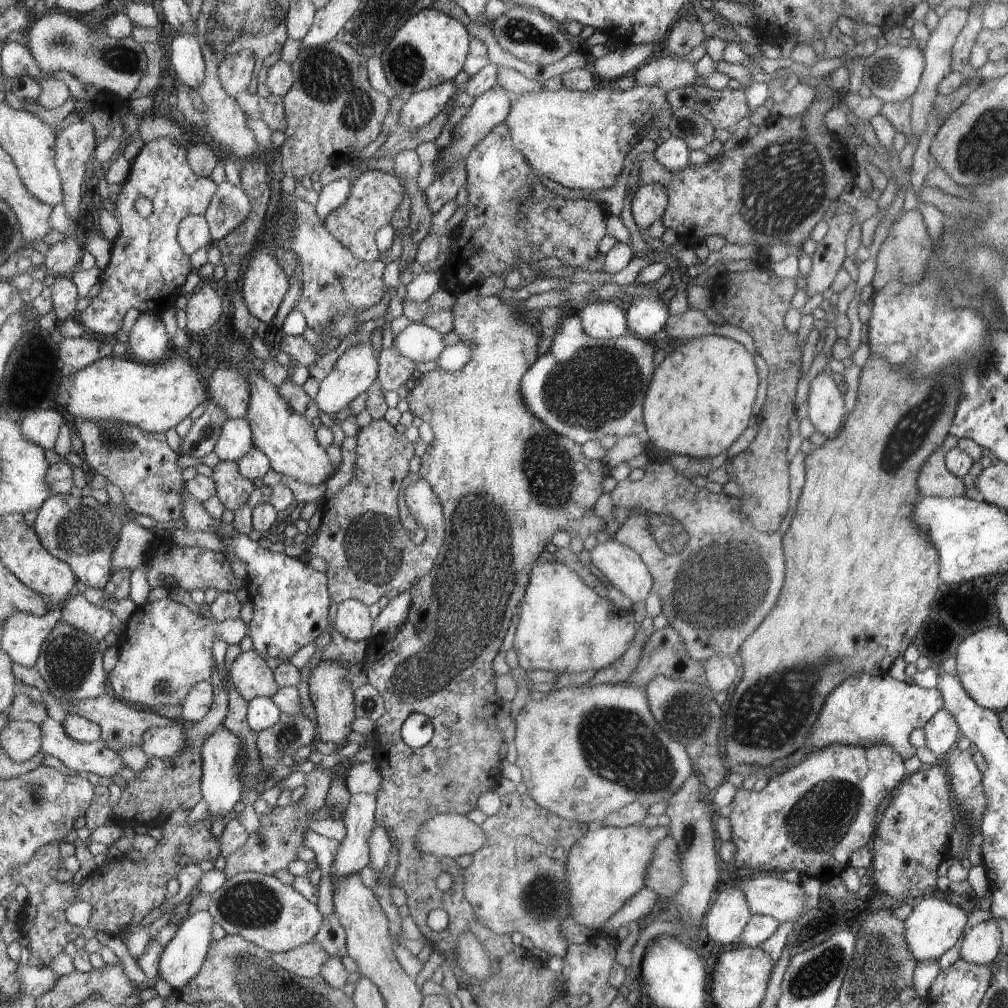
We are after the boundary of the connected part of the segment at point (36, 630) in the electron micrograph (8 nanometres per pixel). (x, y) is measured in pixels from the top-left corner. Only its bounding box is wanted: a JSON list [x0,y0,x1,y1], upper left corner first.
[3,606,62,668]

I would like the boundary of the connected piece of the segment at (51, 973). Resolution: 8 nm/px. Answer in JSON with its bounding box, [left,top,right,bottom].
[18,965,60,998]

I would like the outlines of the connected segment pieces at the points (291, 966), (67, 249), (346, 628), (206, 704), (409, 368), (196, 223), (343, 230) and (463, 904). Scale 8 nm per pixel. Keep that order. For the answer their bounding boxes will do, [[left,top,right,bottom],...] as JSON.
[[272,942,330,979],[44,235,82,278],[333,599,373,640],[180,680,214,724],[377,344,416,391],[177,215,213,254],[323,171,405,262],[361,286,608,962]]

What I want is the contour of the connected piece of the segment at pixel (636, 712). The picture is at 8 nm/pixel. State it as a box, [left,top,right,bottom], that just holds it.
[515,682,694,826]

